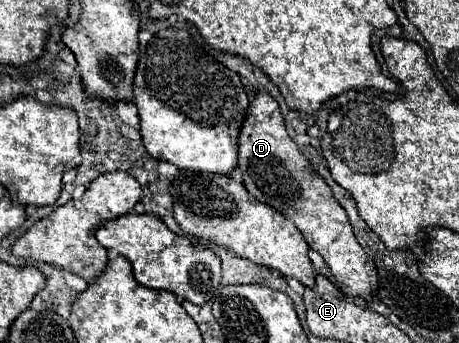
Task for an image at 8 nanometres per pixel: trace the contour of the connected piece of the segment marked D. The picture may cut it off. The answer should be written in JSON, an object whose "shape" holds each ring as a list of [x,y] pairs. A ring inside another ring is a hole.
{"shape":[[[258,93],[254,97],[238,139],[238,151],[238,167],[244,175],[244,185],[250,195],[274,207],[298,227],[310,249],[318,251],[324,257],[338,287],[350,299],[372,297],[380,287],[374,261],[356,241],[348,221],[348,213],[334,199],[328,183],[310,165],[298,145],[288,137],[280,107],[270,95]]]}

